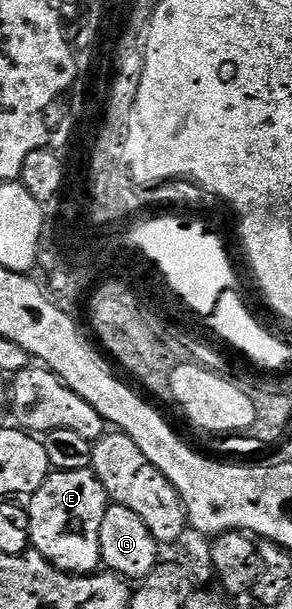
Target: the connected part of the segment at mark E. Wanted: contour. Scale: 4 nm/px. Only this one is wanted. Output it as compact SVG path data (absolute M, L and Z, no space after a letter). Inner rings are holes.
M91 470L53 471L27 501L30 544L58 570L90 576L101 567L102 514L110 501L102 482Z

